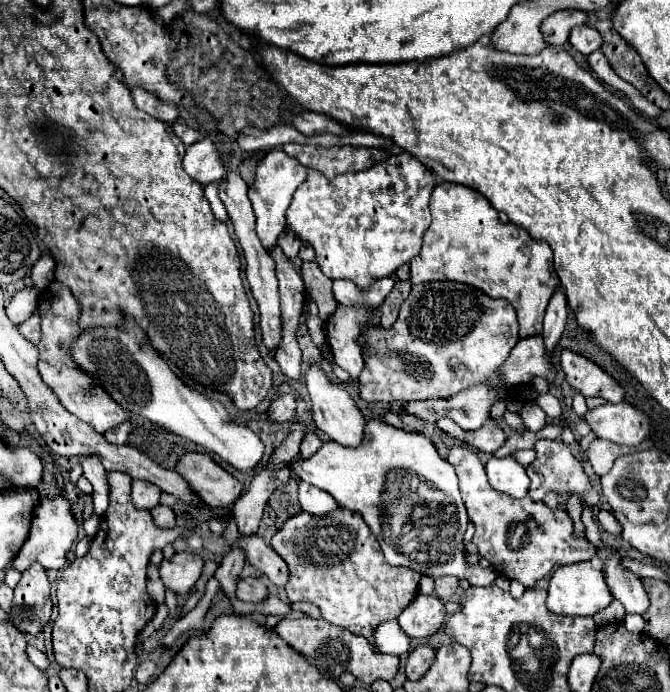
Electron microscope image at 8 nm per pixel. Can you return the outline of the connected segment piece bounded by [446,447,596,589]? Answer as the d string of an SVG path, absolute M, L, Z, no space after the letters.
M468 447L450 449L446 461L454 467L460 483L462 501L466 505L470 521L476 525L474 543L480 557L488 559L500 575L522 583L524 587L534 587L542 581L552 567L590 561L596 555L594 545L588 539L576 539L572 535L572 521L564 509L548 509L544 503L536 503L530 497L514 499L494 491L488 485L484 465L476 453Z

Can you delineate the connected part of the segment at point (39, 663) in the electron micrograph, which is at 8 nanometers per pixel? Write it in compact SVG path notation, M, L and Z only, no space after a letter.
M28 645L28 657L30 657L30 661L32 661L38 669L42 669L42 671L46 671L48 665L50 665L48 657L46 657L42 651L38 651L36 647L32 647L32 645Z

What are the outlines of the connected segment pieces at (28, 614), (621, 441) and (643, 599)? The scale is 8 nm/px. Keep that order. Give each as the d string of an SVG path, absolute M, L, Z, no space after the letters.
M32 565L22 573L22 579L14 589L12 613L24 615L16 617L16 627L20 633L28 635L38 635L44 629L44 625L50 621L52 599L44 567Z
M604 403L584 415L598 439L618 445L638 445L650 433L648 417L628 403Z
M606 545L606 549L598 549L598 557L606 565L606 583L612 595L624 605L626 613L644 615L650 601L642 581L634 573L620 567L620 555L614 551L614 547Z

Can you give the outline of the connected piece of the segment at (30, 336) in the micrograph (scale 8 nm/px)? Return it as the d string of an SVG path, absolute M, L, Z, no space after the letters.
M36 311L30 319L26 319L24 323L20 323L20 333L22 333L28 341L32 341L32 343L40 341L40 313L38 313L38 311Z

